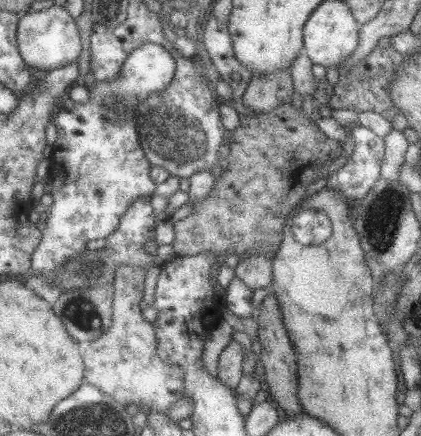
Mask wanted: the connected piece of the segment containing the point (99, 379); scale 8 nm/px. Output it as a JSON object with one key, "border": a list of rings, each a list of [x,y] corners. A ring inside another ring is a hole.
{"border":[[[129,263],[115,265],[112,285],[114,286],[113,303],[111,304],[111,326],[97,338],[90,341],[89,346],[84,351],[84,380],[83,382],[96,386],[114,401],[126,404],[149,406],[150,409],[166,413],[167,408],[175,400],[182,398],[182,372],[174,364],[165,364],[156,355],[156,340],[152,329],[152,324],[143,319],[139,309],[139,302],[143,299],[143,278],[145,278],[144,268]]]}

